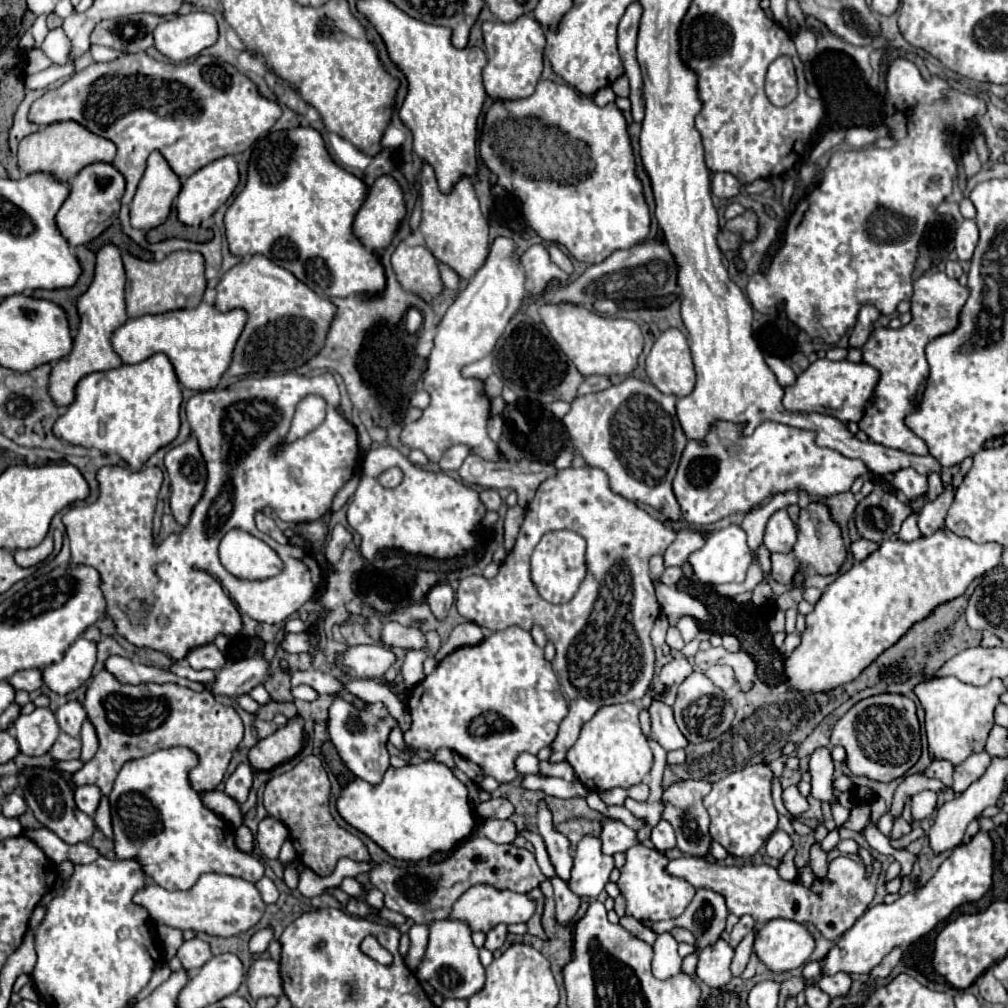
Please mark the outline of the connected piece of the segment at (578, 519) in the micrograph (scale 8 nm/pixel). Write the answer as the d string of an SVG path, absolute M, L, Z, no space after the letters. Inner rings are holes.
M585 466L585 468L567 468L561 470L557 476L547 478L535 498L531 500L529 508L525 510L525 522L521 524L517 542L513 552L503 560L499 574L491 580L477 580L477 576L463 578L455 600L457 600L457 610L461 616L467 620L485 626L493 632L505 630L507 626L515 624L525 630L529 630L533 624L539 624L547 638L555 644L557 656L553 658L553 672L559 678L563 696L569 704L569 712L563 718L557 738L551 744L551 764L563 762L569 748L575 744L579 738L579 730L593 714L607 704L617 704L617 702L633 702L645 696L651 678L653 678L653 666L655 666L655 650L651 644L651 628L655 620L661 614L653 580L649 578L649 558L659 554L663 556L667 546L675 540L675 530L671 526L665 526L663 522L651 518L643 508L633 504L631 500L625 500L623 496L615 494L609 488L609 478L603 470ZM551 530L575 530L587 540L587 576L581 582L581 588L569 600L567 604L551 604L543 600L531 582L531 554L535 546L539 544L541 536Z

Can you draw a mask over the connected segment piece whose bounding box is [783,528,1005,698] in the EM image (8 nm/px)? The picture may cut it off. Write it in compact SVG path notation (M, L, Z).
M947 528L913 542L899 542L897 538L881 542L877 552L855 564L851 570L839 574L839 578L829 584L829 588L819 598L815 610L807 614L807 626L801 634L801 644L783 662L783 674L789 690L807 698L813 692L827 692L853 682L883 650L893 646L893 642L897 642L897 638L901 638L909 626L925 618L925 614L929 614L937 604L961 596L973 578L999 566L1003 550L1005 546L997 542L975 544Z

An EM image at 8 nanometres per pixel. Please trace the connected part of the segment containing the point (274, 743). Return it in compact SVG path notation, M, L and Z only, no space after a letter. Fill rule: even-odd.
M293 720L291 724L279 728L275 734L259 740L249 750L249 762L253 770L273 770L275 766L295 758L303 744L303 722Z

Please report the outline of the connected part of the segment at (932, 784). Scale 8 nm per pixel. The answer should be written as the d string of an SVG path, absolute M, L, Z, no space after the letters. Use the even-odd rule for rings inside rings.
M921 774L907 776L907 778L899 784L899 788L897 788L897 792L895 792L893 806L891 806L891 814L893 814L893 816L899 816L899 814L901 814L901 808L903 808L903 802L905 802L907 796L913 796L913 794L923 792L923 790L933 790L933 792L937 792L937 790L941 790L941 788L945 788L945 784L941 784L941 782L935 780L935 778L925 778L925 776L921 776Z

